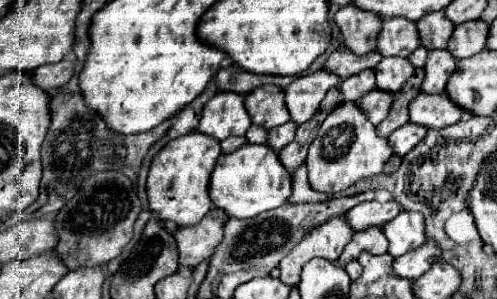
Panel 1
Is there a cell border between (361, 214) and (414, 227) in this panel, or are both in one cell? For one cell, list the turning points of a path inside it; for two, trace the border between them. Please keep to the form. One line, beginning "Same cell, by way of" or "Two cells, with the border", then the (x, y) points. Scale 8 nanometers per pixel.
Two cells, with the border (382, 228), (386, 223), (389, 223), (390, 221), (392, 221), (392, 219), (395, 219), (403, 210)

